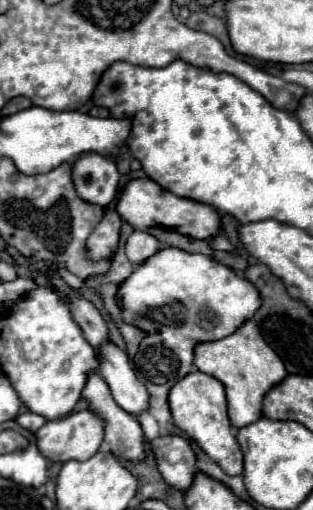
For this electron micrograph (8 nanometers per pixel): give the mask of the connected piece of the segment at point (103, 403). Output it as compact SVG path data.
M98 372L88 374L82 398L88 402L88 408L96 412L104 422L104 434L106 434L104 440L108 442L110 450L116 456L122 456L132 462L142 460L144 458L142 428L136 422L134 414L128 414L114 402L106 382L98 376Z

